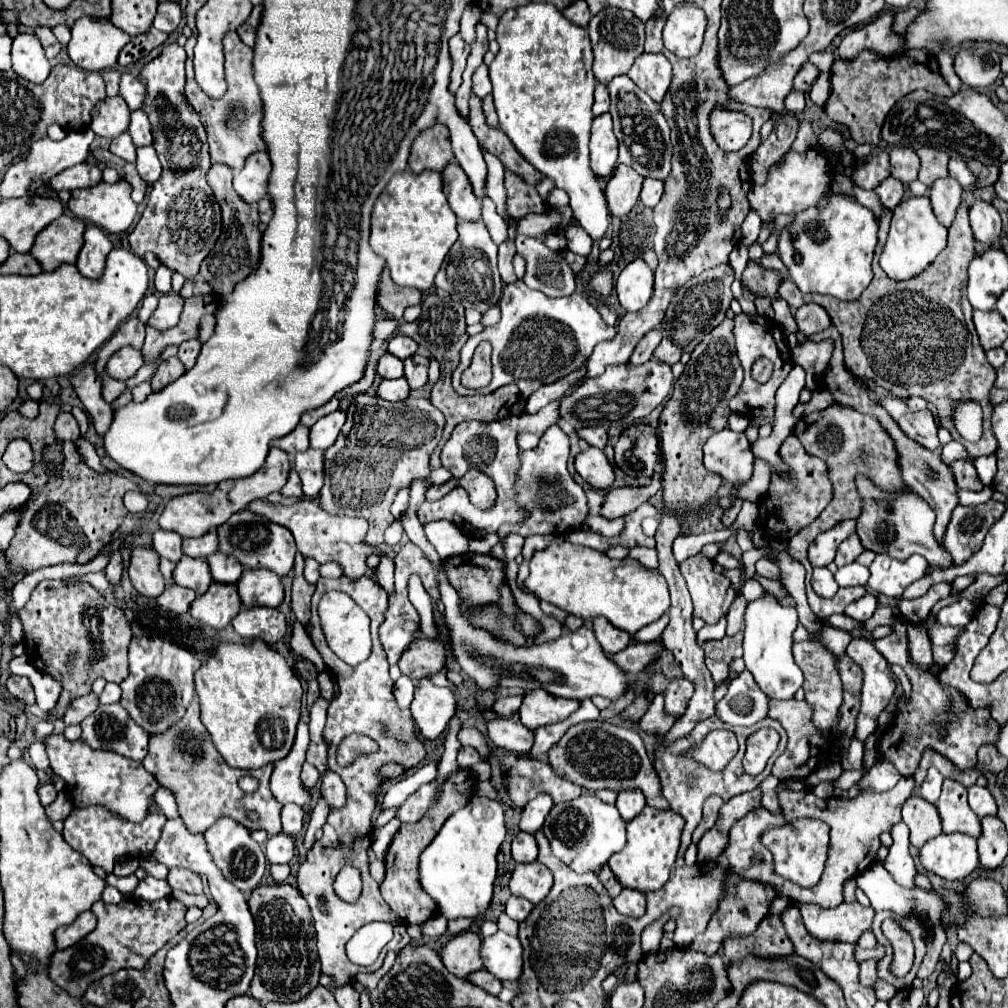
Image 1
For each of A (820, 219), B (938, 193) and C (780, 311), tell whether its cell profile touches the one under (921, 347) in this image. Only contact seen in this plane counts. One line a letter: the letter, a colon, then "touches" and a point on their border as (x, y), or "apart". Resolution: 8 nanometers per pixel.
A: touches (827, 294)
B: touches (954, 215)
C: touches (785, 301)

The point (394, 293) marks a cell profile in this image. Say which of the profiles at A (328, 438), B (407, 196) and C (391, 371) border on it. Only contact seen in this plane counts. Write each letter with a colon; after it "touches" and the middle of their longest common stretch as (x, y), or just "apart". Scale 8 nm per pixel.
A: apart
B: touches (399, 285)
C: apart

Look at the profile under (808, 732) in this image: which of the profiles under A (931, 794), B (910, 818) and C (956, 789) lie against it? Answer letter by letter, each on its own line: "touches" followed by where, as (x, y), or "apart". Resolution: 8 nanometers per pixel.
A: apart
B: apart
C: apart

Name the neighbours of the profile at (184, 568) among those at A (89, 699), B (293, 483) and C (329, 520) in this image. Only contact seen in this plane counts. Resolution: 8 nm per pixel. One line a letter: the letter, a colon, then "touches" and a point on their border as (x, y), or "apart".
A: apart
B: apart
C: apart

